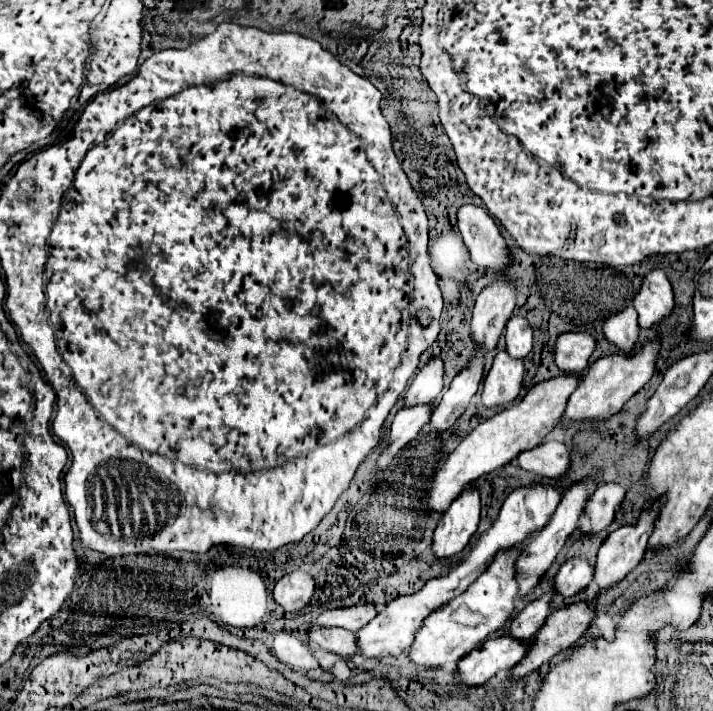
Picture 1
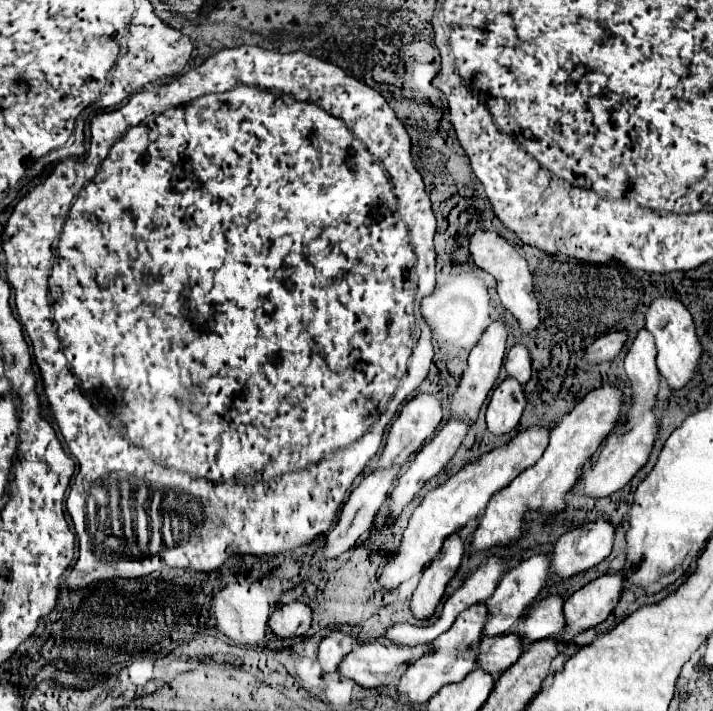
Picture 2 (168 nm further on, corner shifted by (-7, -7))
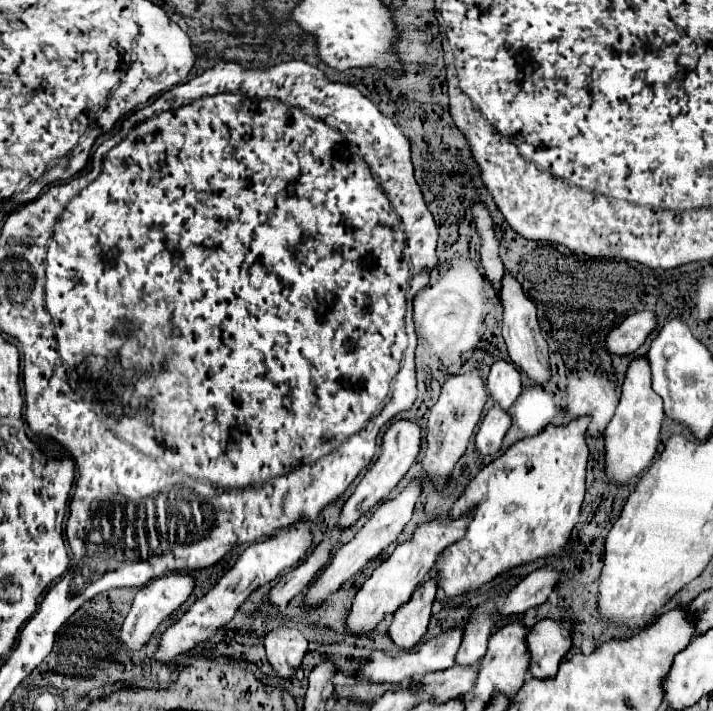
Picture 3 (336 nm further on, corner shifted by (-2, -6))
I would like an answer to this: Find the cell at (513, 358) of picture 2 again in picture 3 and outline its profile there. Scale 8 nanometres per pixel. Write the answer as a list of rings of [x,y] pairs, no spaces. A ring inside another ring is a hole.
[[[497,360],[491,366],[491,372],[487,376],[487,390],[497,404],[501,404],[503,408],[509,408],[521,392],[519,368],[513,362]]]

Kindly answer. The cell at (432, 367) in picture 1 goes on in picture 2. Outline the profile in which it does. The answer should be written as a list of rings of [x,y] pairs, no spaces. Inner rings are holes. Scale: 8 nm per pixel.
[[[418,395],[410,403],[406,403],[392,423],[386,439],[386,447],[380,455],[378,469],[390,469],[390,467],[402,467],[436,431],[436,427],[442,421],[442,405],[434,395]]]

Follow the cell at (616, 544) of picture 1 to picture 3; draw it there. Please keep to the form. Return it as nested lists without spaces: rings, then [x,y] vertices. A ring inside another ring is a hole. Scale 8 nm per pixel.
[[[539,620],[527,634],[527,644],[531,650],[529,672],[537,678],[549,678],[557,674],[559,662],[571,648],[573,620]]]

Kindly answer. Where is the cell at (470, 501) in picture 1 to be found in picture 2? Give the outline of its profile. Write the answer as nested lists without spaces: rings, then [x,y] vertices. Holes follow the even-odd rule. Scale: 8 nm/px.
[[[452,535],[452,539],[448,539],[448,543],[444,543],[444,551],[440,551],[438,559],[432,561],[432,565],[424,571],[412,601],[410,601],[410,611],[414,617],[418,619],[430,619],[436,611],[436,605],[440,603],[448,581],[454,577],[460,559],[464,555],[464,545],[456,535]]]

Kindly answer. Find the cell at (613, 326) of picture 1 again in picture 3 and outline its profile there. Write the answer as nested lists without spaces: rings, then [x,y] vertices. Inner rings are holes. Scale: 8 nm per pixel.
[[[647,356],[633,358],[625,372],[619,406],[605,430],[605,476],[611,484],[625,486],[651,464],[653,456],[657,454],[663,418],[663,400],[651,386],[651,364],[647,362]]]

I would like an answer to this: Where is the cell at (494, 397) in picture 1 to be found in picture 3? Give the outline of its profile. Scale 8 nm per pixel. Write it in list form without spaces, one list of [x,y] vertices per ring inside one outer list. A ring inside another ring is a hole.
[[[499,404],[487,410],[485,418],[481,420],[479,432],[475,436],[475,444],[479,454],[495,454],[501,448],[503,436],[511,426],[509,410],[503,410]]]

